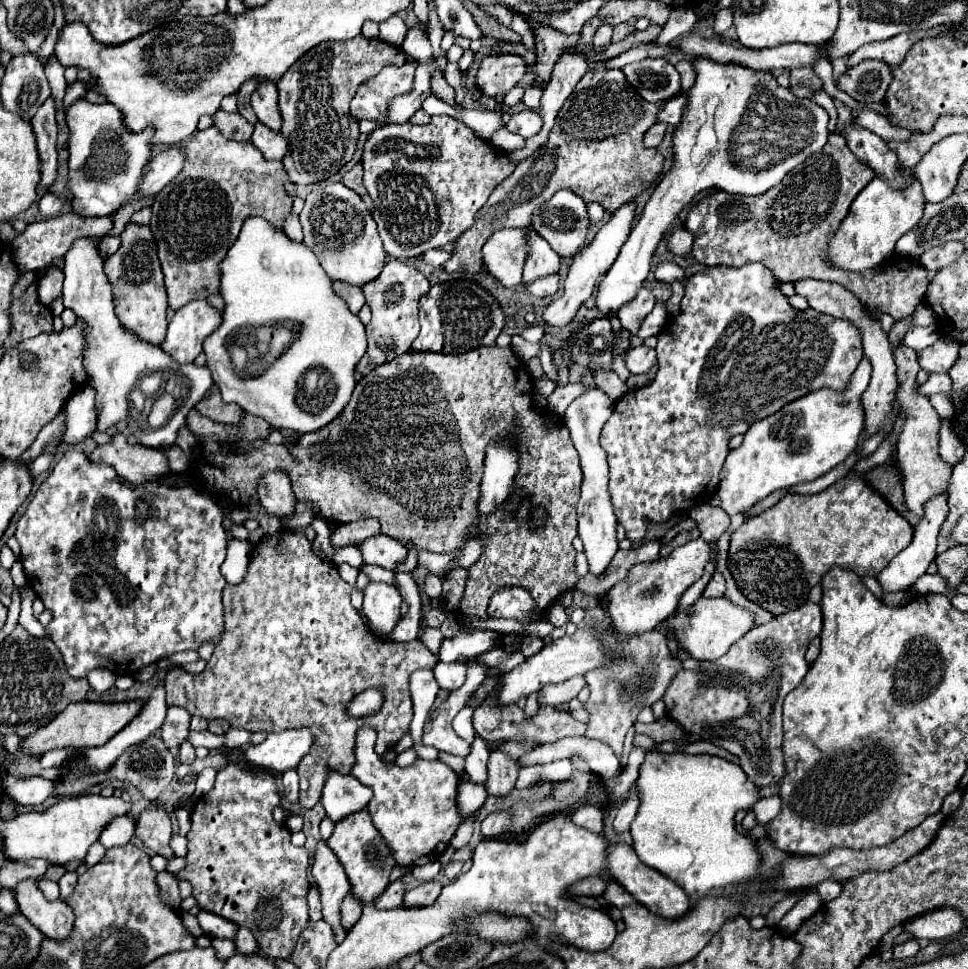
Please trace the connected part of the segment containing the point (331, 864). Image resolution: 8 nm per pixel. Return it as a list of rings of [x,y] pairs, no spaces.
[[[319,841],[315,863],[311,867],[313,881],[317,883],[321,905],[323,905],[323,921],[327,921],[333,927],[333,935],[337,935],[337,943],[345,939],[347,931],[341,927],[341,915],[339,905],[341,899],[349,893],[351,885],[345,877],[345,871],[341,869],[341,863],[333,855],[333,851],[327,847],[325,841]]]

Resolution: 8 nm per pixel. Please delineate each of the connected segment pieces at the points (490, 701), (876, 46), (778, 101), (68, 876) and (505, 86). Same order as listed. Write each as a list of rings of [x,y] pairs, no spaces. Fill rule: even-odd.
[[[499,679],[499,685],[487,695],[483,705],[477,707],[473,713],[473,727],[483,741],[487,741],[487,743],[495,743],[495,741],[537,741],[543,745],[543,743],[553,743],[561,737],[573,737],[573,735],[581,737],[585,733],[585,723],[573,719],[567,711],[557,711],[553,707],[539,707],[539,711],[533,719],[525,719],[523,709],[519,709],[517,705],[509,705],[509,707],[495,705],[495,693],[499,687],[501,687],[501,679]]]
[[[913,31],[913,33],[905,33],[905,35],[895,35],[893,39],[885,39],[881,43],[869,43],[867,47],[861,47],[853,55],[849,55],[847,67],[855,67],[867,59],[877,59],[877,61],[887,63],[889,67],[897,67],[897,65],[901,65],[903,57],[907,55],[911,45],[917,43],[919,39],[921,39],[921,31],[917,31],[917,33]]]
[[[697,59],[693,63],[693,67],[697,71],[697,81],[687,95],[689,107],[683,117],[683,123],[673,133],[673,157],[675,157],[673,167],[659,181],[655,193],[651,195],[649,203],[643,209],[639,223],[631,231],[629,239],[621,247],[619,257],[615,259],[615,263],[605,273],[605,277],[599,285],[595,307],[601,313],[607,313],[607,315],[611,311],[617,313],[643,287],[643,281],[651,269],[651,257],[653,257],[661,237],[665,237],[669,227],[673,227],[673,223],[679,217],[679,211],[683,207],[691,205],[693,195],[697,195],[705,189],[711,189],[711,187],[717,187],[721,191],[727,191],[733,195],[735,193],[739,193],[739,195],[765,193],[769,187],[777,185],[793,167],[803,163],[809,155],[821,151],[821,147],[825,145],[825,141],[829,137],[827,111],[821,105],[817,105],[815,101],[799,99],[789,89],[779,87],[771,73],[765,73],[765,71],[757,73],[757,71],[749,71],[745,67],[731,65],[731,63],[719,65],[719,63],[713,63],[711,59]],[[705,129],[711,129],[715,135],[701,135],[701,131],[705,131]]]
[[[65,873],[61,879],[59,879],[59,889],[61,889],[61,899],[65,899],[67,895],[73,893],[73,887],[77,883],[77,873]]]
[[[489,55],[481,61],[479,70],[477,72],[477,86],[479,91],[483,95],[489,95],[489,97],[495,97],[497,93],[507,93],[511,91],[521,79],[523,75],[527,73],[527,67],[525,67],[525,61],[519,57],[519,55]]]

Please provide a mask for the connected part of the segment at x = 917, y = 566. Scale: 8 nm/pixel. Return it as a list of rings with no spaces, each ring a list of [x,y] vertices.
[[[939,493],[933,499],[929,499],[925,503],[925,513],[921,517],[921,521],[915,525],[913,531],[913,541],[909,543],[907,549],[903,549],[895,559],[891,559],[889,567],[885,567],[885,571],[881,571],[881,575],[877,577],[879,585],[883,587],[885,593],[897,593],[897,591],[907,591],[909,587],[915,585],[915,581],[927,571],[929,563],[935,559],[935,545],[937,545],[937,533],[943,525],[943,521],[947,519],[947,493]]]

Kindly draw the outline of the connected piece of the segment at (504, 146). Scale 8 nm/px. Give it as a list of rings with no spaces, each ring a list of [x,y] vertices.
[[[505,113],[505,115],[503,115],[503,127],[499,127],[499,129],[493,133],[493,137],[491,137],[491,143],[493,143],[497,149],[501,149],[501,151],[519,149],[519,147],[523,145],[523,141],[525,141],[525,139],[521,139],[521,135],[515,135],[515,133],[507,131],[507,127],[505,127],[507,121],[509,121],[509,117],[507,117],[507,113]]]

